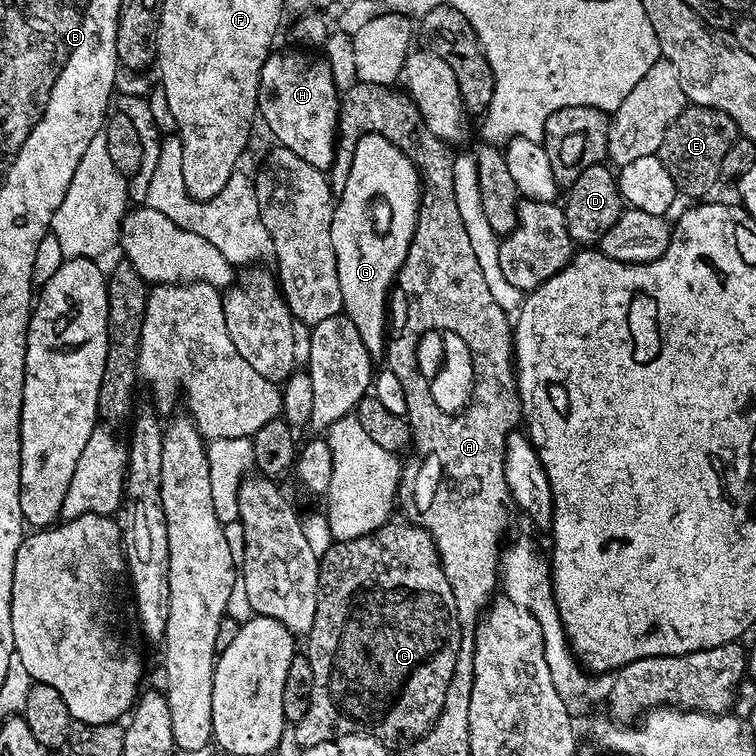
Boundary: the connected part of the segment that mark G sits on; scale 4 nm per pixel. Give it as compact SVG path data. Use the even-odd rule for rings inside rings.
M368 132L357 144L354 158L350 166L350 174L346 178L344 187L339 189L338 199L335 201L336 209L330 222L330 242L334 242L334 254L338 266L338 286L342 286L343 314L350 318L358 328L359 337L363 345L373 358L383 357L386 352L388 332L388 291L396 280L396 275L401 275L412 239L416 236L416 219L420 213L420 193L422 181L420 173L413 166L412 161L394 142L382 138L382 134ZM372 200L384 200L388 207L388 225L384 232L376 232L372 225L372 216L368 211L372 208Z

